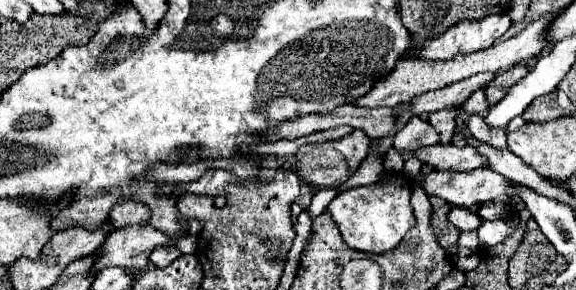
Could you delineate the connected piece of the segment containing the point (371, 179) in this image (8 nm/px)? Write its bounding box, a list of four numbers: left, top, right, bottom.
[337,138,383,192]

